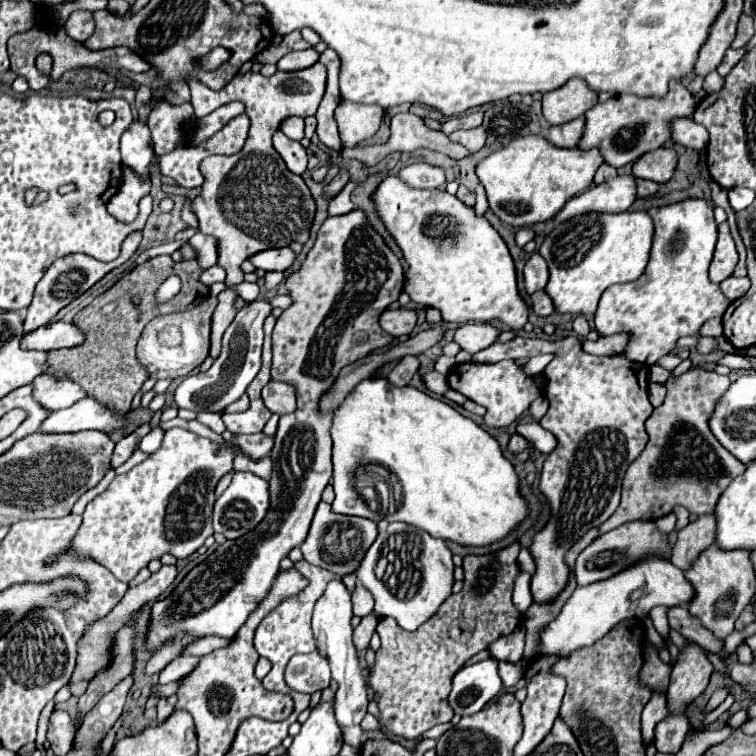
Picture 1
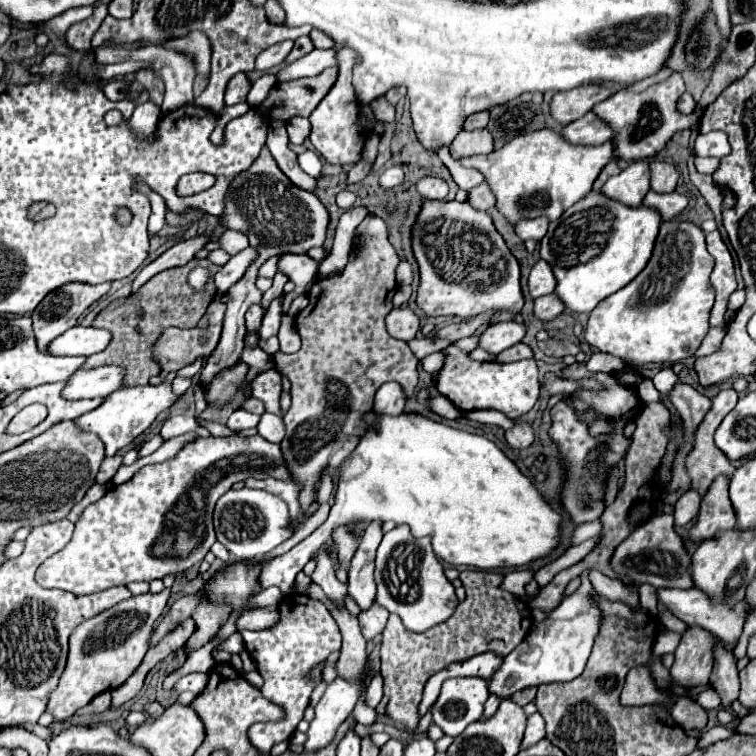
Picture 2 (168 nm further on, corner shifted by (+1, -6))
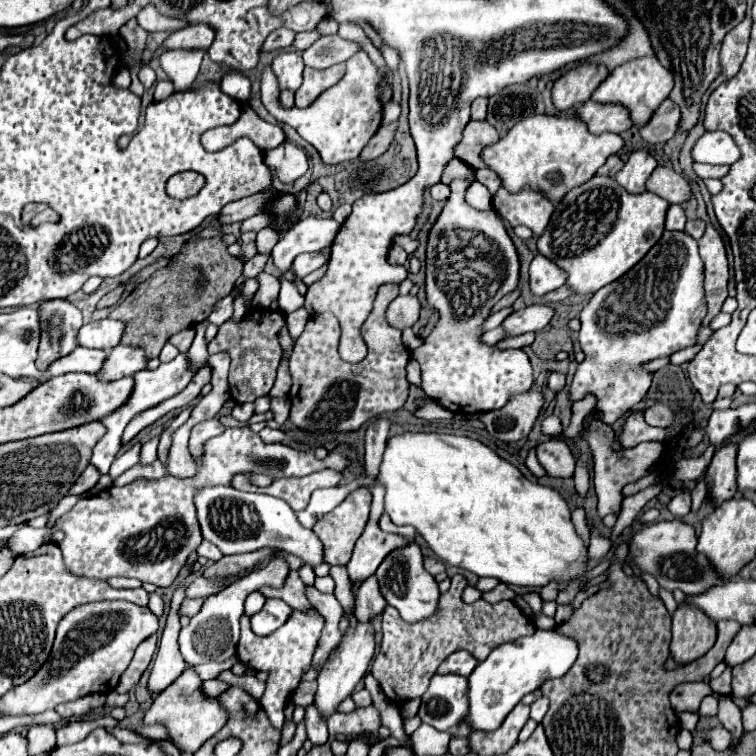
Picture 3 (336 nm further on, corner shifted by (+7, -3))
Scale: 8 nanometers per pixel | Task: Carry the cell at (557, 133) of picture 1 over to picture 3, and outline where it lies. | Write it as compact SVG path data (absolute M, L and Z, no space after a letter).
M584 102L580 108L576 108L574 116L582 120L592 134L604 134L604 132L624 132L632 126L628 110L620 104L598 104L598 102Z

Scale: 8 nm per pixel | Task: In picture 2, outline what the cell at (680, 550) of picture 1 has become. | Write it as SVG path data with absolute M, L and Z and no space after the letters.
M718 475L718 479L714 479L714 483L708 487L706 495L702 497L698 521L690 531L692 541L710 539L714 533L718 533L718 529L732 529L736 525L736 513L728 497L728 485L730 477Z

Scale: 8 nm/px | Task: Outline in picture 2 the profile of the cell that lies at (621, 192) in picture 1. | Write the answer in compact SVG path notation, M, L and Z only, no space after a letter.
M646 159L634 161L620 175L610 177L602 187L604 195L622 201L628 207L642 205L642 199L648 191L650 191L650 167Z

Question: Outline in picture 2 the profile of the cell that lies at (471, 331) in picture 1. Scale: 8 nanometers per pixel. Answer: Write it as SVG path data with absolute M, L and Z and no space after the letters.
M506 321L506 323L496 323L490 325L480 339L480 347L498 355L504 349L520 343L526 335L526 325L524 323L516 323L516 321Z

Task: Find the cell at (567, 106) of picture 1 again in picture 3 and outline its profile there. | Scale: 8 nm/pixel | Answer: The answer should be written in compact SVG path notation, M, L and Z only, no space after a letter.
M580 62L576 68L572 68L554 82L552 102L556 110L568 112L570 108L590 100L592 92L606 80L606 76L608 70L604 66Z

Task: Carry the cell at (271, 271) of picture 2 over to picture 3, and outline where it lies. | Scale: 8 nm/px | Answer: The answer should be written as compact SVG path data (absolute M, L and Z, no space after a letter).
M268 226L257 233L256 246L259 253L271 252L279 239L278 233Z

